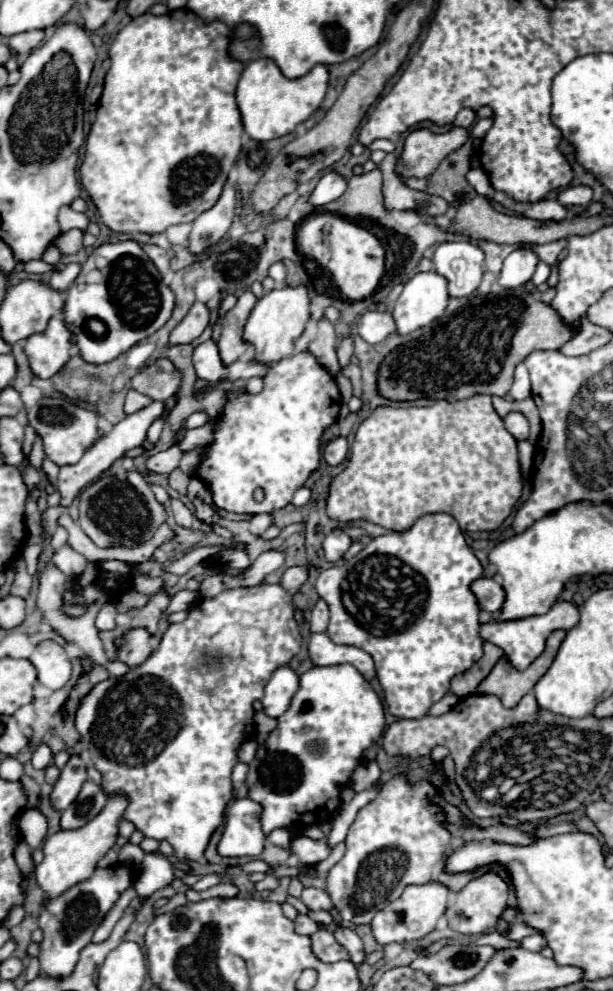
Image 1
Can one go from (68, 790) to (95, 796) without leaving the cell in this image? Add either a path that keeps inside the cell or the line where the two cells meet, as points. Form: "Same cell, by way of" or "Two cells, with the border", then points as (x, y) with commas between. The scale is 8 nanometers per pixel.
Two cells, with the border (61, 813), (76, 800), (87, 779)

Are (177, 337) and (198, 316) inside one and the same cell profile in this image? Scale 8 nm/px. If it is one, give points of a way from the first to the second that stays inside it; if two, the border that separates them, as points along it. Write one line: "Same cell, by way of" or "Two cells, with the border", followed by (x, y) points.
Same cell, by way of (191, 330)

